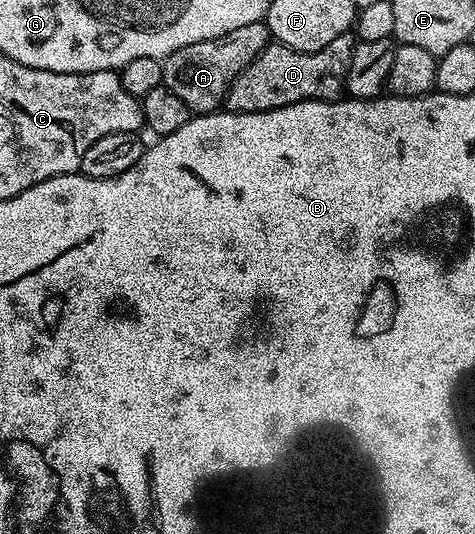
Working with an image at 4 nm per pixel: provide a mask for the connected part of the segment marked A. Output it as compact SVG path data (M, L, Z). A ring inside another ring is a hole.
M261 21L245 24L213 40L201 40L201 44L189 44L189 48L181 48L162 59L163 85L169 88L169 92L173 92L173 96L185 100L192 115L216 113L224 105L233 80L237 80L237 76L241 76L241 72L253 64L253 60L271 41L267 23Z

